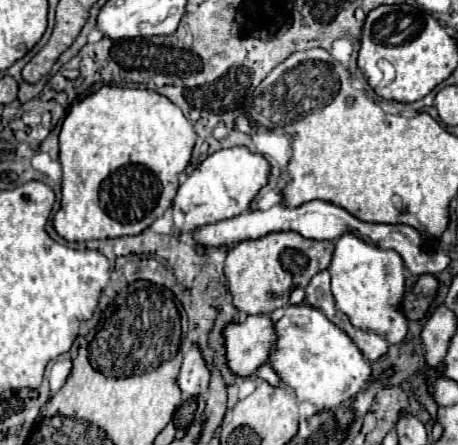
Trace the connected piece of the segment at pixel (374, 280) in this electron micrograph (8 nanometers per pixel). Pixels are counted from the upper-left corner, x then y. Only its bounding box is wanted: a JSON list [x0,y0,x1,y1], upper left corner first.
[330,234,408,344]

